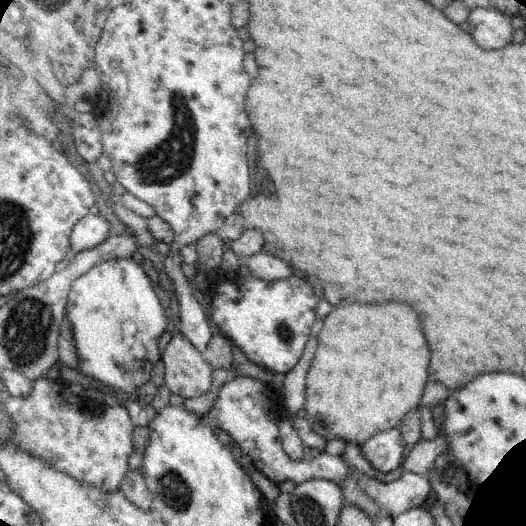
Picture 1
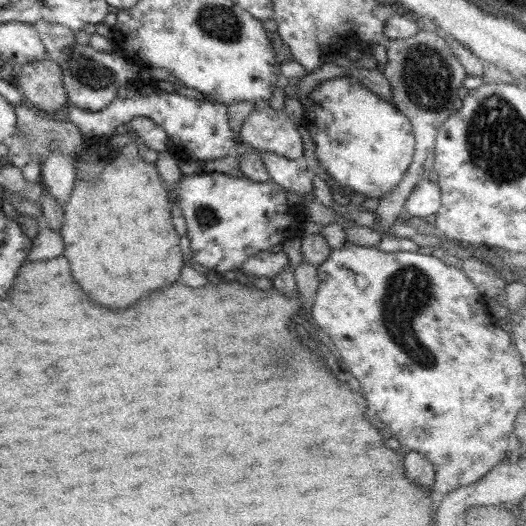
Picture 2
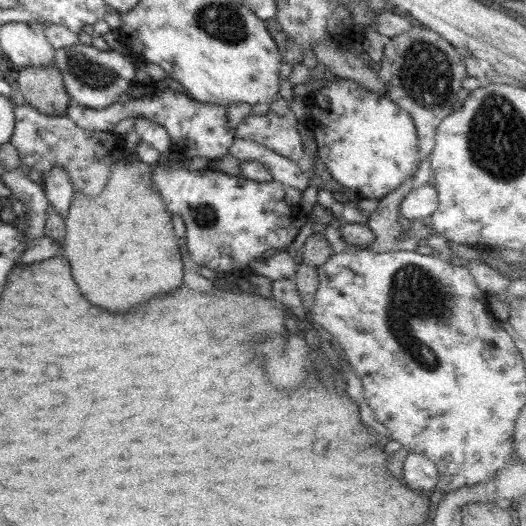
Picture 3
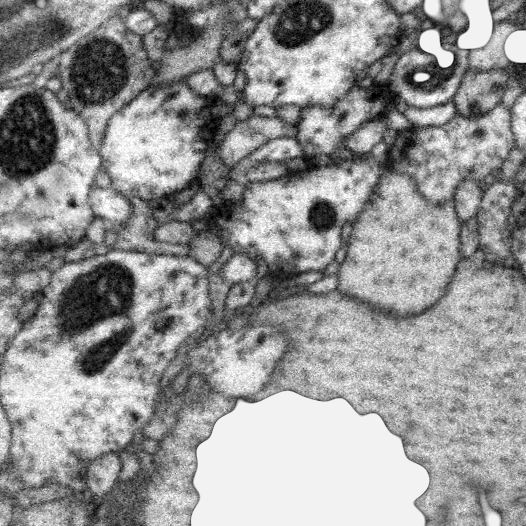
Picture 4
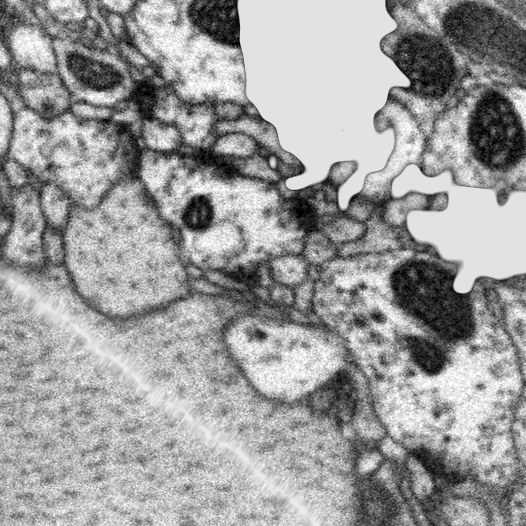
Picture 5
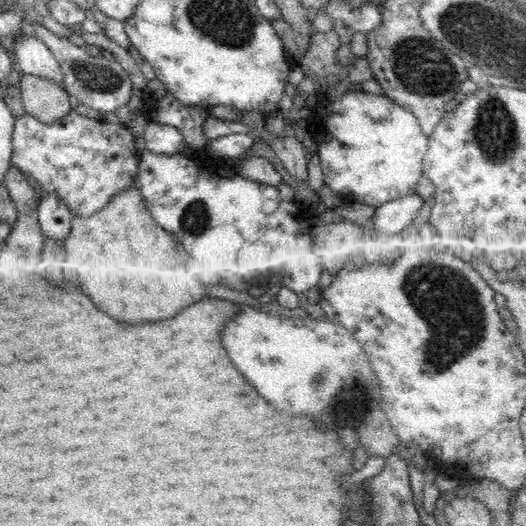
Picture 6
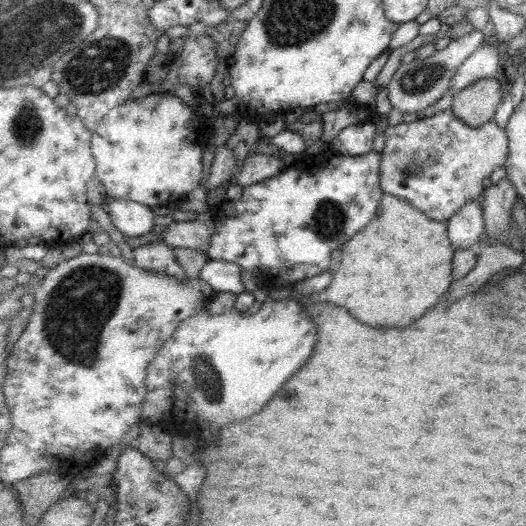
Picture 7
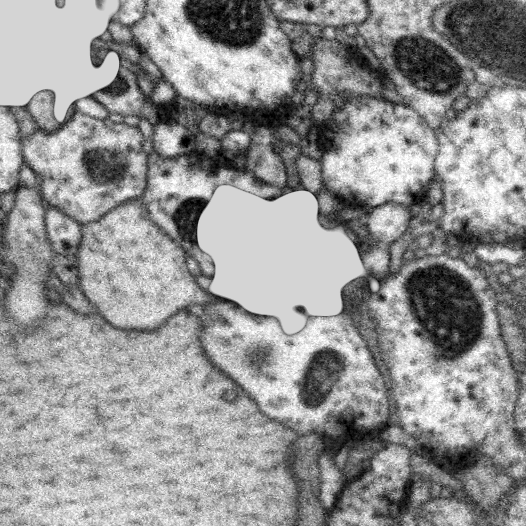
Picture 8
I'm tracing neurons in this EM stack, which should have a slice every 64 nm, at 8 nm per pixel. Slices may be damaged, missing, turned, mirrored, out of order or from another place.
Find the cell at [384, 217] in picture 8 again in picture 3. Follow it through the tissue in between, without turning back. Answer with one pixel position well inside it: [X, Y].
[419, 204]

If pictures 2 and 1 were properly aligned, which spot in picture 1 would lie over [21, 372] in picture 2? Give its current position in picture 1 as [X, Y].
[525, 299]

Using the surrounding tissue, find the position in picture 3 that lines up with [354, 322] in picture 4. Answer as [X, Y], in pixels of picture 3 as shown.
[171, 322]

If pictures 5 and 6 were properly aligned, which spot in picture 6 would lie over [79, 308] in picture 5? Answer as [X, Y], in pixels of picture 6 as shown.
[88, 309]

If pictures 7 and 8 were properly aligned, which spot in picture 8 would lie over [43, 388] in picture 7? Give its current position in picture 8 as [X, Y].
[482, 388]

